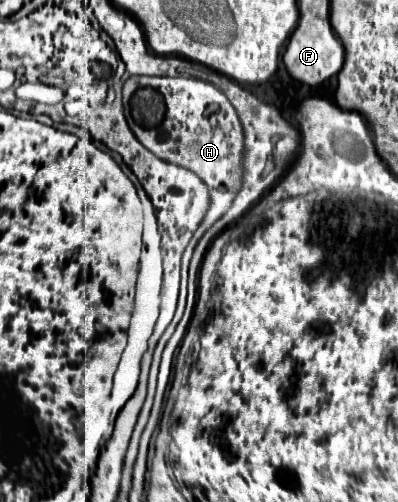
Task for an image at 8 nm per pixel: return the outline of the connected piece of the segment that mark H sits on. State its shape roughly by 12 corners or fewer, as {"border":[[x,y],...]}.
{"border":[[132,76],[158,90],[166,116],[134,136],[192,170],[210,208],[182,262],[240,190],[244,134],[210,82]]}

